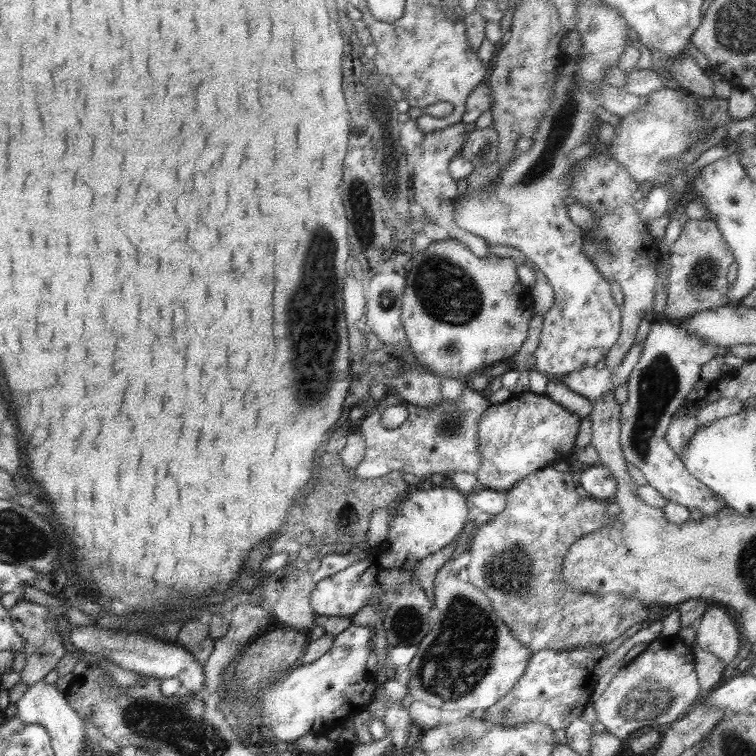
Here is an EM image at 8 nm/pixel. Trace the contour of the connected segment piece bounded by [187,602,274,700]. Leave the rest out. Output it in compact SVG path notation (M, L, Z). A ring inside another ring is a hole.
M245 602L237 605L231 610L231 619L227 632L225 632L222 638L219 637L219 639L215 639L213 650L203 664L203 677L205 677L205 680L203 680L201 690L195 692L194 695L187 696L195 696L195 698L198 698L199 700L210 696L216 690L217 686L219 686L219 682L221 682L229 662L236 658L239 650L251 642L253 638L262 634L264 630L267 629L267 626L273 627L274 625L272 617L265 606L255 606Z

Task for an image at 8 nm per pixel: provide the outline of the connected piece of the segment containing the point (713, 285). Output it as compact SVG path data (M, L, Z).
M687 220L683 226L678 238L671 243L668 254L669 266L668 286L666 288L666 303L664 314L674 323L682 319L689 319L694 313L703 312L711 308L726 306L726 296L728 283L725 274L729 270L729 264L734 261L727 245L719 234L717 225L710 220Z

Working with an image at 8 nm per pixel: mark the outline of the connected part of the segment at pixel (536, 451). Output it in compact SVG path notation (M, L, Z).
M529 391L512 395L501 404L490 404L477 423L481 464L474 474L478 488L506 491L524 476L553 462L567 461L580 427L580 418L544 394Z

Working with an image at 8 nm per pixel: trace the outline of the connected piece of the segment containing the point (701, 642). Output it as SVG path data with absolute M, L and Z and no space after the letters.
M709 606L695 624L691 646L713 654L726 665L739 650L739 630L727 610Z

